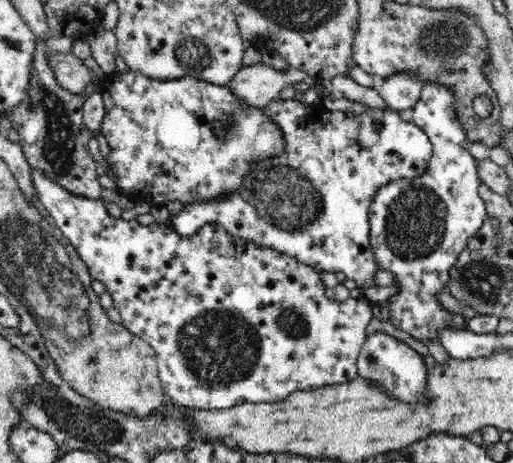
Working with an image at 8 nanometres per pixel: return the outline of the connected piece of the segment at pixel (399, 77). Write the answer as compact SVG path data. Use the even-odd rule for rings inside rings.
M412 71L399 72L379 80L376 88L388 108L394 111L408 110L420 100L422 79Z

